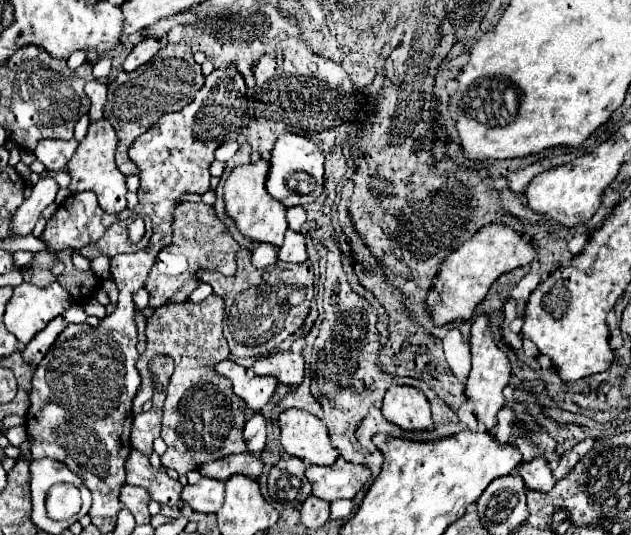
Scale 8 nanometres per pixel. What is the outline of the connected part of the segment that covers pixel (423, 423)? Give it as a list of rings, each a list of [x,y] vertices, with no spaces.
[[[390,386],[384,396],[382,414],[402,430],[432,430],[430,404],[422,392],[412,386]]]

